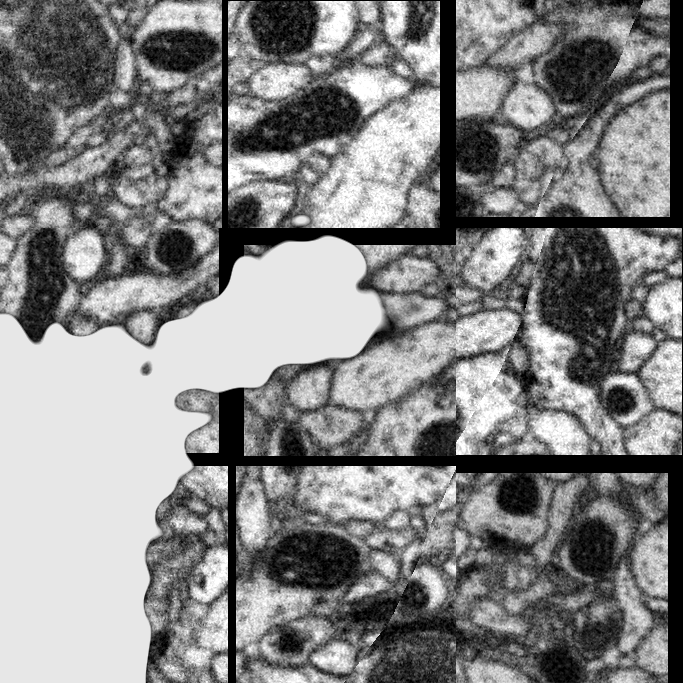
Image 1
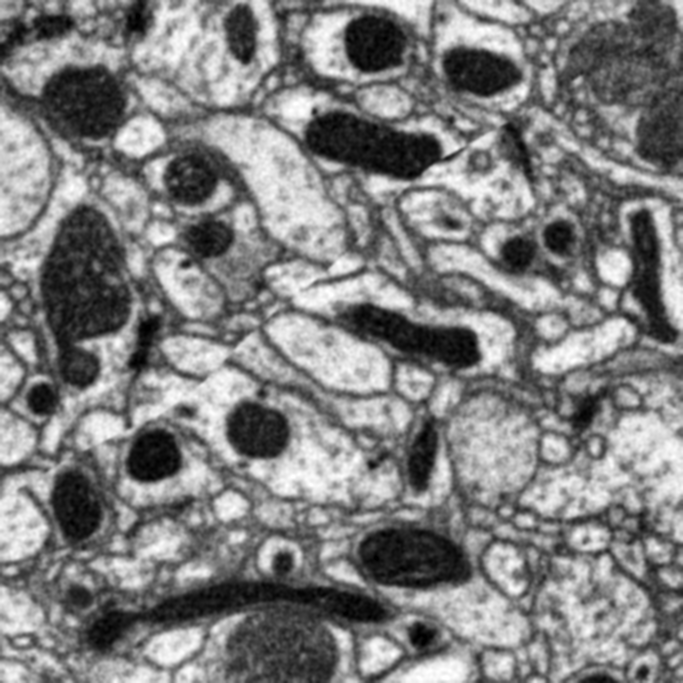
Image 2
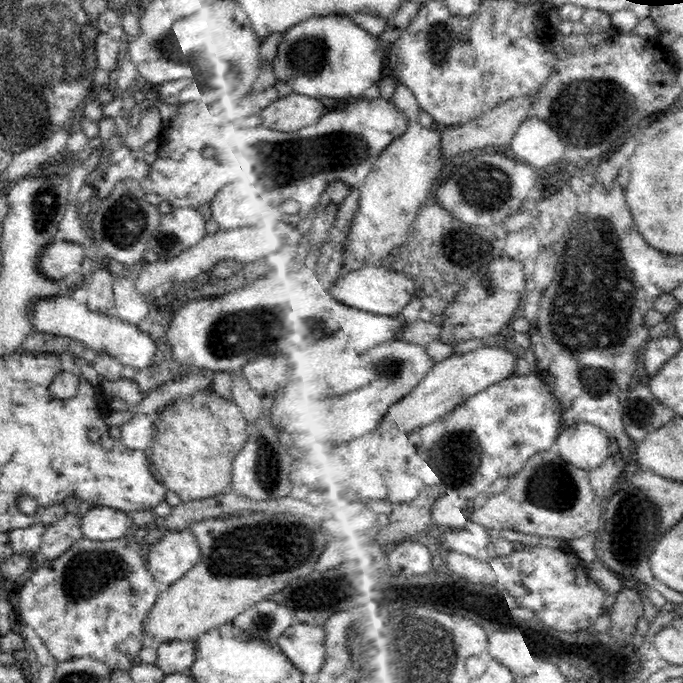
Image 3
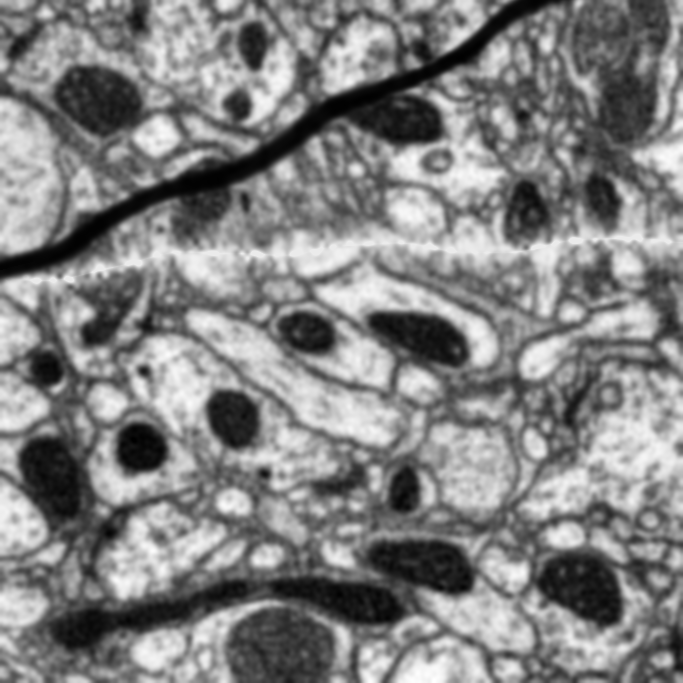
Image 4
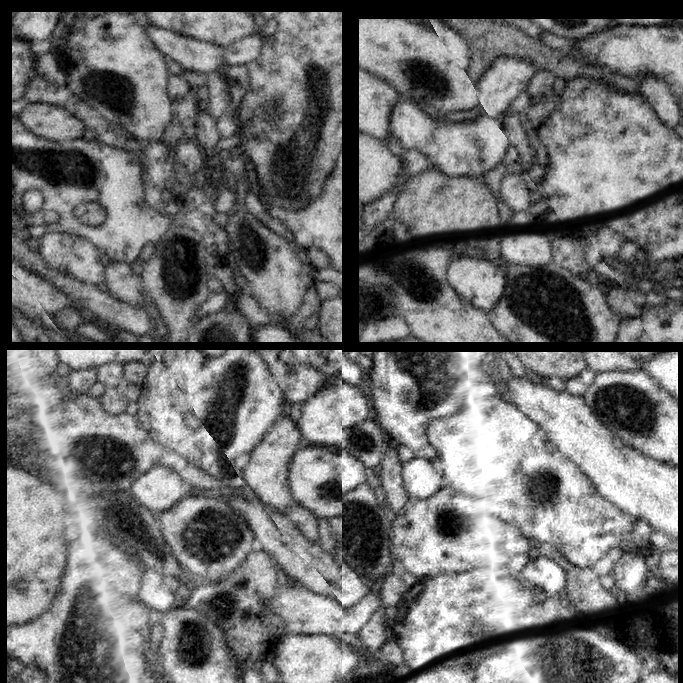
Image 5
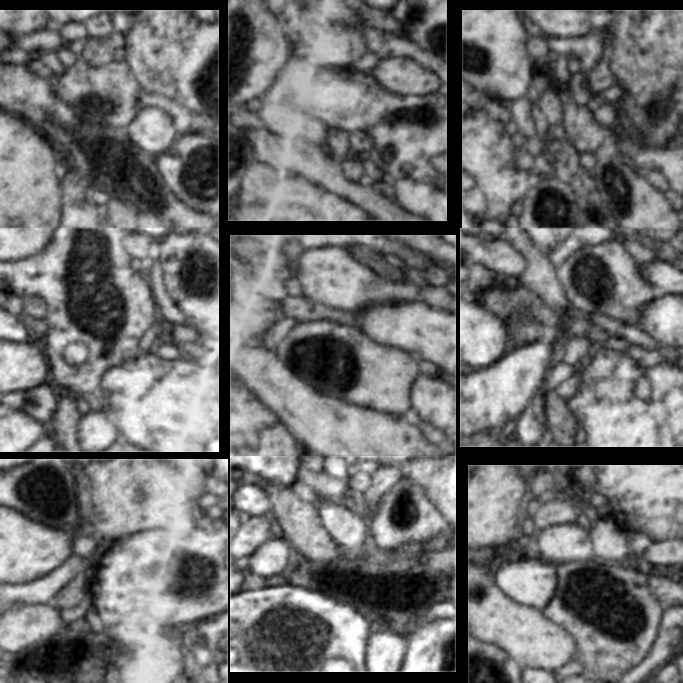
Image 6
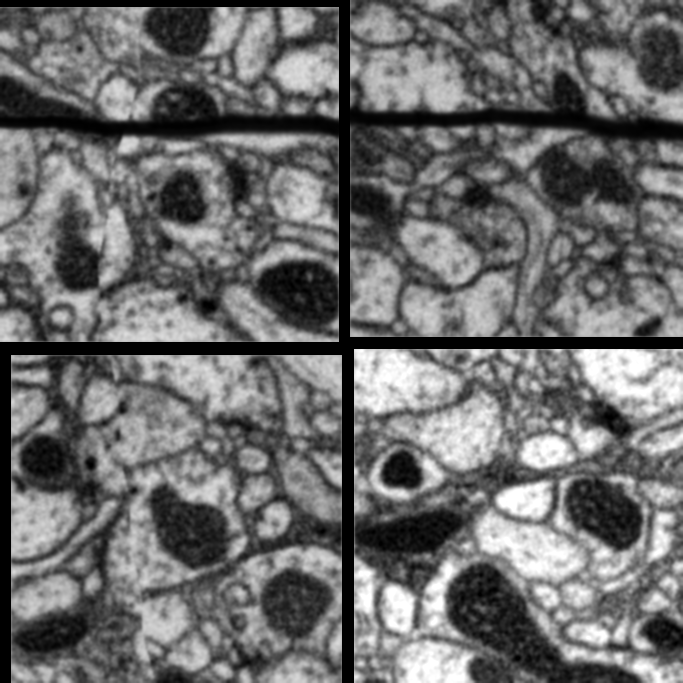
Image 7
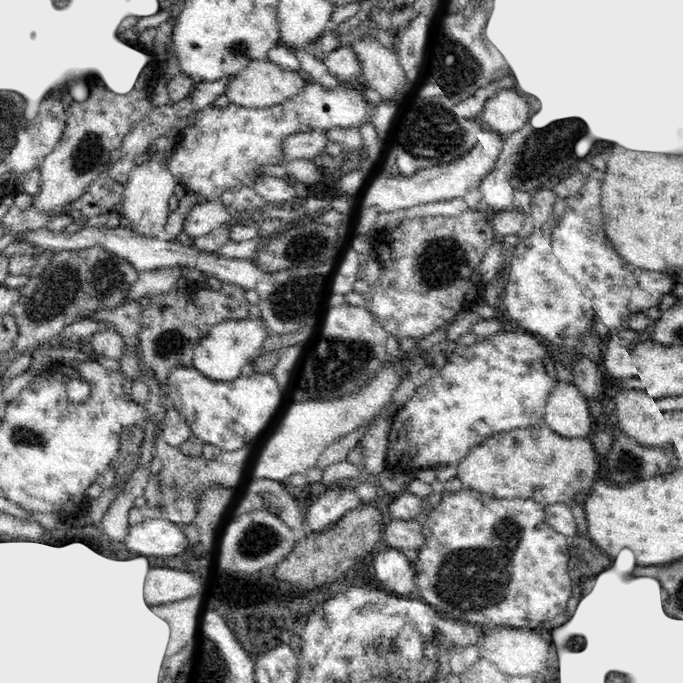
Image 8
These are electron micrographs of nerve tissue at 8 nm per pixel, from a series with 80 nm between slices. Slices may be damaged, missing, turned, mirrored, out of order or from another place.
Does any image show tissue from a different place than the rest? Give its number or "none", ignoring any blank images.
none

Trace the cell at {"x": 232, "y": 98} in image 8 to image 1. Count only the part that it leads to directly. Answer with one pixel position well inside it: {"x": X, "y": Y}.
{"x": 272, "y": 82}

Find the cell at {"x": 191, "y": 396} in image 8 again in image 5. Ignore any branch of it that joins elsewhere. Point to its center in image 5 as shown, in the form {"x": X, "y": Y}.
{"x": 467, "y": 150}

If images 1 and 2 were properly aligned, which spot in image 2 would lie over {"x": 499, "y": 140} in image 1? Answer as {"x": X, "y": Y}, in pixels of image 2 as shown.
{"x": 163, "y": 173}

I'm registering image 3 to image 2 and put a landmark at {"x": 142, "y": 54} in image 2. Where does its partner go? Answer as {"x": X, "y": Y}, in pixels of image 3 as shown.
{"x": 537, "y": 66}

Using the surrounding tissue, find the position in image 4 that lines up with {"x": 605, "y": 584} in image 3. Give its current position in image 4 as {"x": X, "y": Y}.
{"x": 88, "y": 549}

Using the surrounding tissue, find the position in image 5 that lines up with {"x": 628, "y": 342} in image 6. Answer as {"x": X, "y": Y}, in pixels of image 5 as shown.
{"x": 596, "y": 73}

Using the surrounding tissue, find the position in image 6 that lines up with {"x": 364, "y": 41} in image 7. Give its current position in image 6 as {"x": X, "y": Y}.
{"x": 394, "y": 89}

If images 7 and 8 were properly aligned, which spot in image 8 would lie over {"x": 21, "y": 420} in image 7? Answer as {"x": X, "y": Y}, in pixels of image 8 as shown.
{"x": 646, "y": 426}

